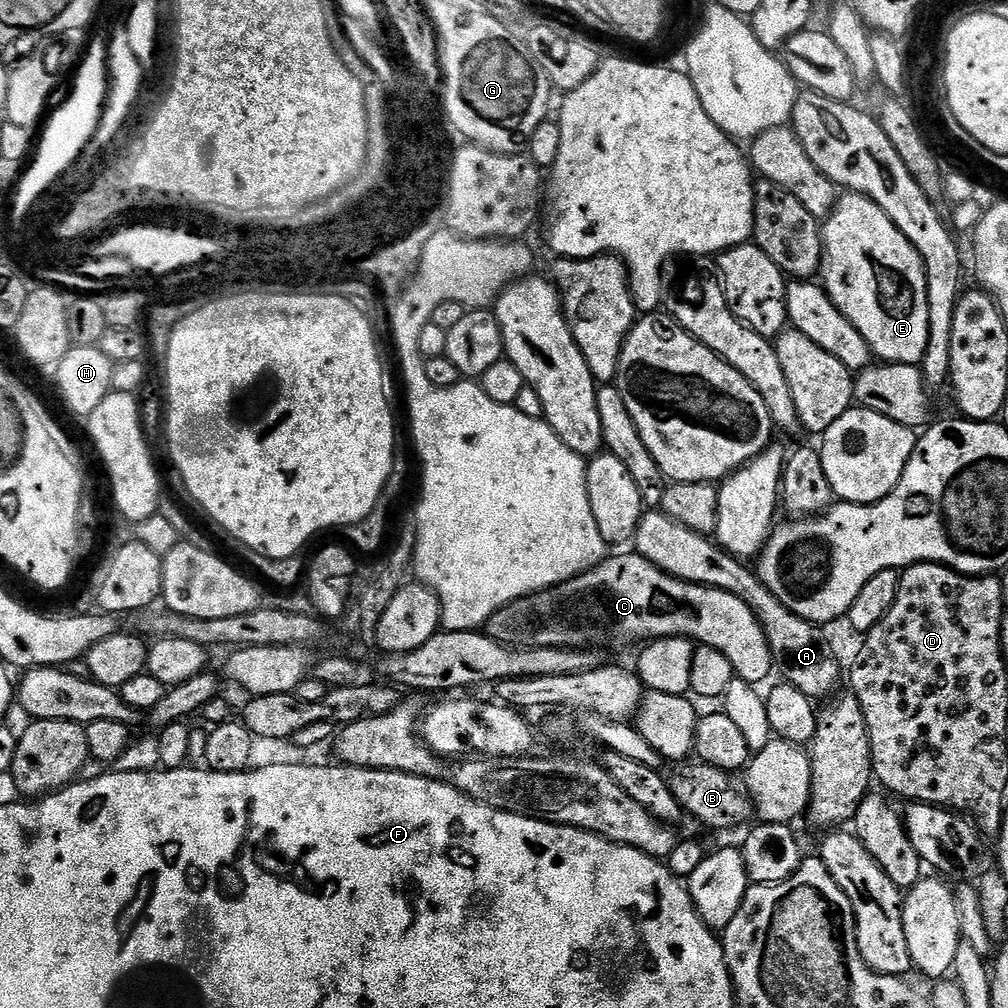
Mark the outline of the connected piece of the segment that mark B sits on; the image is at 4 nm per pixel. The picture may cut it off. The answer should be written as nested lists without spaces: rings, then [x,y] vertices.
[[[689,758],[673,763],[667,769],[666,779],[674,798],[678,798],[685,813],[708,828],[736,828],[739,824],[747,825],[747,820],[753,819],[754,805],[747,791],[737,781],[737,785],[732,781],[735,780],[733,773],[704,764],[698,758]]]

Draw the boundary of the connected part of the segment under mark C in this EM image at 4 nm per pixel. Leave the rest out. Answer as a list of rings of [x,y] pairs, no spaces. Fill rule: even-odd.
[[[629,554],[629,556],[609,555],[598,566],[591,568],[589,572],[584,572],[581,576],[576,576],[573,580],[568,580],[565,584],[559,584],[553,588],[548,588],[544,592],[537,592],[535,596],[524,596],[520,600],[514,601],[513,604],[507,604],[502,611],[496,612],[488,619],[486,631],[488,635],[493,636],[498,643],[506,644],[514,648],[579,648],[581,650],[605,650],[604,648],[612,648],[615,644],[624,644],[627,640],[651,642],[653,640],[661,640],[667,636],[684,636],[687,640],[691,640],[697,645],[713,648],[722,654],[726,654],[726,658],[730,658],[730,666],[732,667],[733,673],[735,673],[739,679],[745,680],[747,684],[760,686],[760,683],[771,674],[772,668],[774,672],[772,651],[768,645],[768,639],[764,633],[764,628],[758,622],[756,615],[750,610],[750,606],[746,606],[746,602],[741,596],[735,596],[721,588],[707,588],[705,584],[691,584],[685,580],[680,580],[676,576],[671,576],[662,570],[658,570],[649,560],[635,554]]]

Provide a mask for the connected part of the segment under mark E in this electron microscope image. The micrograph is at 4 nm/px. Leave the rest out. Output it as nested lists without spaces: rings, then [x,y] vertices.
[[[845,191],[839,197],[827,220],[822,224],[824,237],[824,262],[819,275],[824,276],[822,287],[834,302],[837,310],[866,338],[873,357],[889,364],[919,365],[926,354],[926,342],[930,330],[930,310],[926,302],[926,274],[924,263],[910,246],[906,234],[890,222],[890,218],[870,198],[857,192]]]

